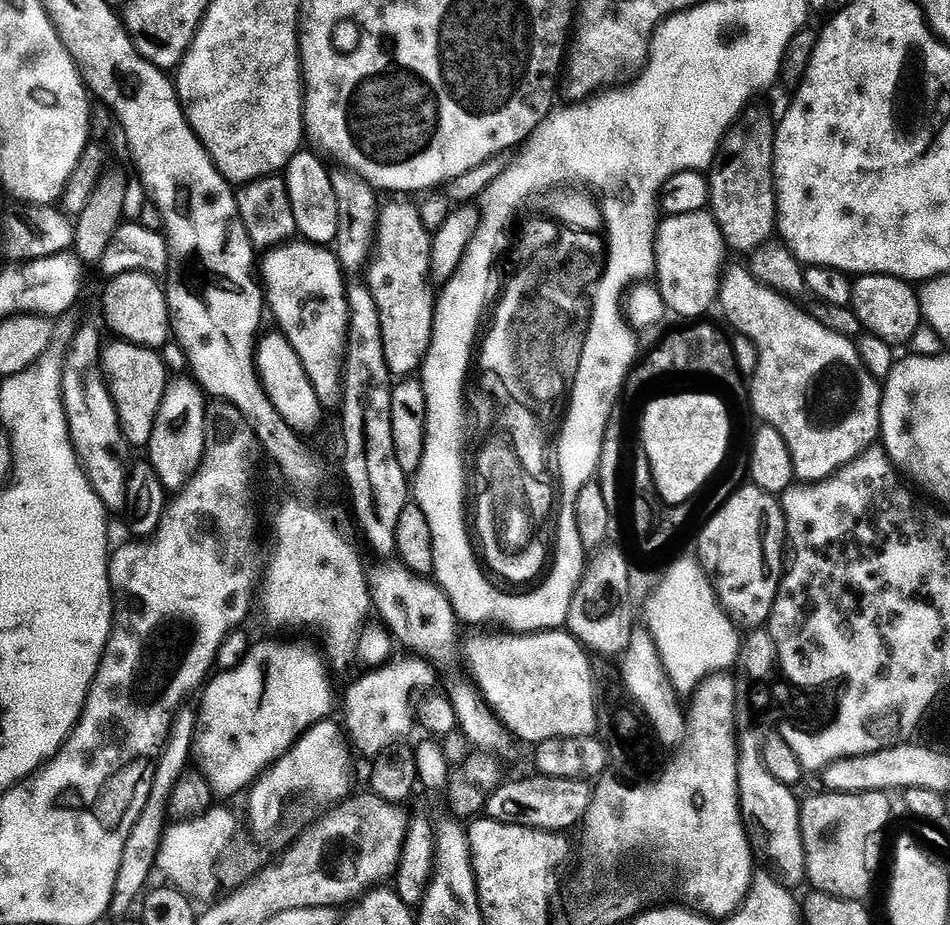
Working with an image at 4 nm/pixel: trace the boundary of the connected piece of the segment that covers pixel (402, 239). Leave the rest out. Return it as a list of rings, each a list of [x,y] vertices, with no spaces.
[[[396,198],[393,204],[379,209],[376,217],[374,251],[366,264],[366,283],[377,303],[381,318],[382,343],[385,347],[386,366],[393,377],[408,378],[419,373],[424,367],[424,359],[432,345],[432,323],[436,317],[437,293],[432,293],[434,275],[432,273],[432,237],[433,233],[424,225],[419,207],[415,203],[407,204],[407,199]]]

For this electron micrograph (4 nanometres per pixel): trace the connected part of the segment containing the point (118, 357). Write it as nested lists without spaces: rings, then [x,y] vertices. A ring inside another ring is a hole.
[[[127,342],[115,343],[109,343],[103,351],[102,366],[116,409],[120,411],[120,425],[124,428],[124,436],[129,444],[147,446],[150,434],[154,434],[154,424],[170,383],[170,369],[157,349]]]

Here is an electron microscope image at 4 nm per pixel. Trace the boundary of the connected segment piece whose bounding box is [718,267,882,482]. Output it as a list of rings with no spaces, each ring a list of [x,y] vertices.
[[[747,267],[731,268],[723,273],[720,282],[718,308],[724,311],[725,318],[737,328],[735,331],[752,340],[757,348],[760,359],[757,372],[816,372],[804,388],[806,422],[798,432],[796,448],[788,446],[788,449],[794,461],[797,481],[827,481],[877,443],[880,436],[881,385],[868,372],[857,345],[848,341],[849,337],[845,333],[835,333],[828,329],[820,318],[803,312],[797,303],[761,284]]]

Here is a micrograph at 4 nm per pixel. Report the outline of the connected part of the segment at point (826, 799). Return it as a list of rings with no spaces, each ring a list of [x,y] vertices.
[[[825,791],[824,796],[812,796],[803,801],[800,810],[802,842],[806,850],[806,880],[815,891],[834,895],[839,899],[863,901],[876,880],[876,867],[880,864],[880,847],[884,844],[884,831],[892,816],[892,804],[883,791],[838,793]]]

